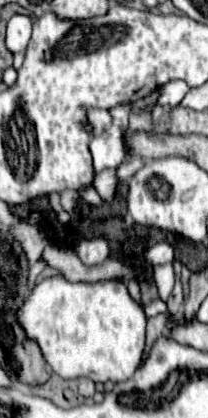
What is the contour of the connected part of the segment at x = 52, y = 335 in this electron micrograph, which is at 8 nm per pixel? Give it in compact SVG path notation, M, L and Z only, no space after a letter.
M63 275L43 279L29 293L17 319L29 339L35 339L47 365L63 379L89 377L91 381L127 381L137 371L137 365L145 347L145 323L143 309L131 299L125 283L121 281L99 281L99 283L71 283Z

